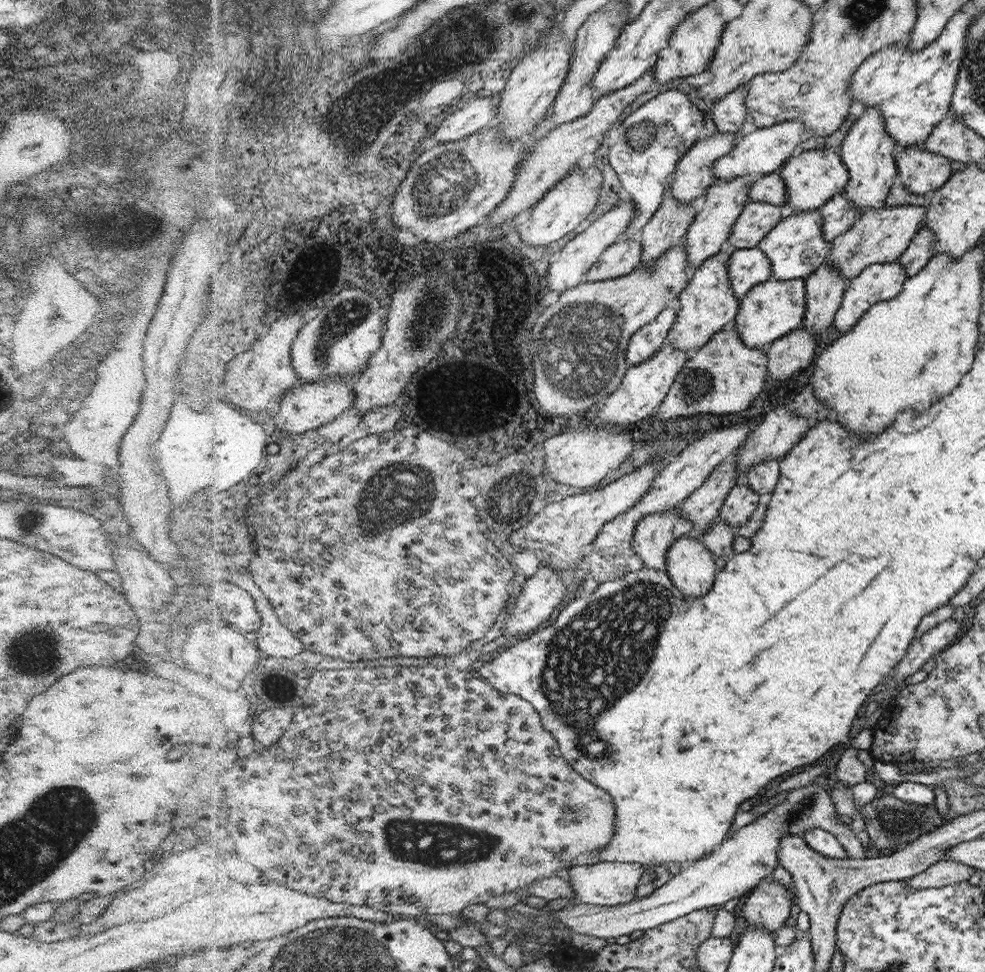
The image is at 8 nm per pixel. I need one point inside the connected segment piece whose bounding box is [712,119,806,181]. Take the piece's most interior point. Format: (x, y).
(759, 153)

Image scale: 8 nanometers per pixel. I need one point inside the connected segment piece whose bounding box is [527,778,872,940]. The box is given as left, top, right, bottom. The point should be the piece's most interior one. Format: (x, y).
(734, 868)

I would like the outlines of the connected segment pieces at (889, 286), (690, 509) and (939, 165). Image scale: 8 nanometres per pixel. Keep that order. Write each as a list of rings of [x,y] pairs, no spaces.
[[[898,260],[888,264],[877,264],[866,267],[858,276],[848,280],[847,290],[845,291],[844,303],[838,309],[832,325],[841,334],[852,330],[862,316],[874,304],[893,299],[904,290],[905,280],[907,279],[907,270]]]
[[[732,455],[724,459],[720,464],[717,464],[717,467],[714,468],[709,478],[705,480],[705,483],[684,500],[681,509],[681,517],[683,519],[688,519],[693,524],[693,530],[691,532],[692,537],[700,539],[705,533],[705,530],[710,528],[711,524],[718,521],[722,504],[724,500],[726,500],[729,491],[738,484],[738,480],[739,470],[737,467],[737,456]]]
[[[908,145],[897,158],[900,182],[908,194],[916,196],[938,191],[952,178],[951,160],[927,151],[923,145]]]

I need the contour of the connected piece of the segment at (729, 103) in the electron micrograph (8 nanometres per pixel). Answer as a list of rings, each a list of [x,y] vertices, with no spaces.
[[[736,88],[712,104],[712,114],[718,133],[734,133],[736,136],[746,120],[746,88]]]

